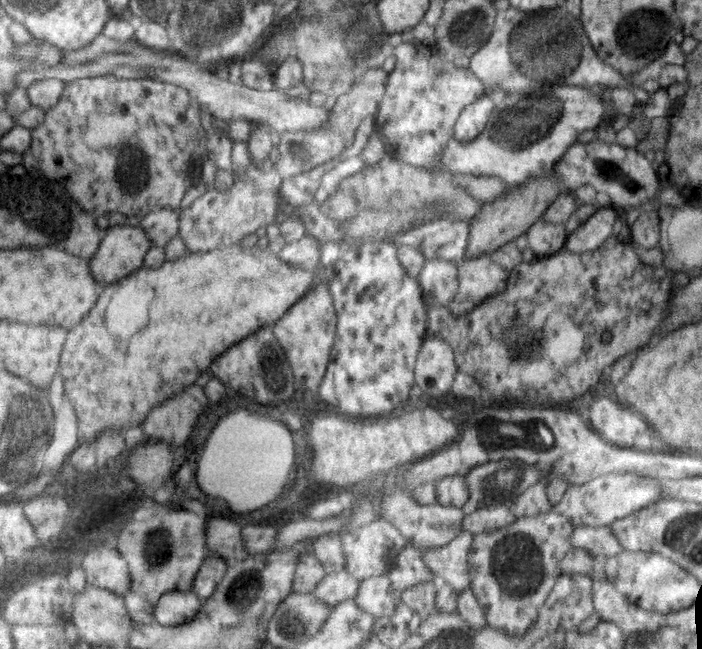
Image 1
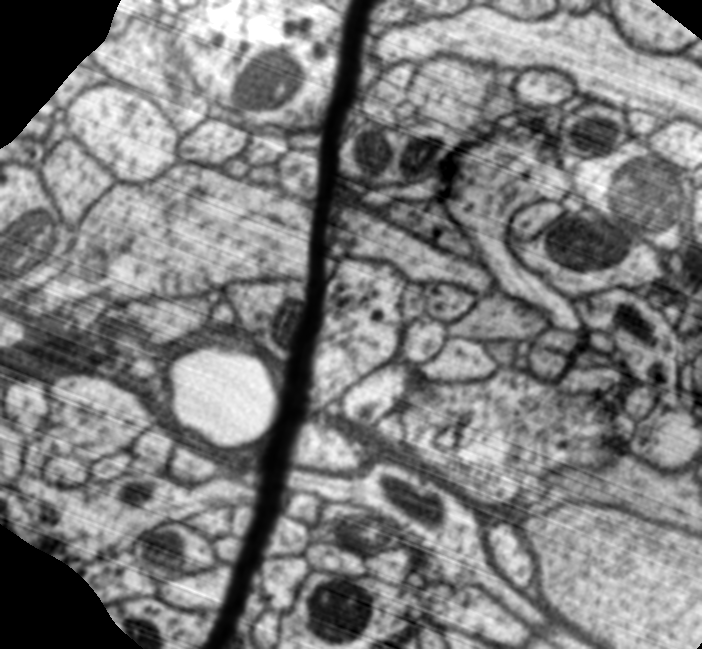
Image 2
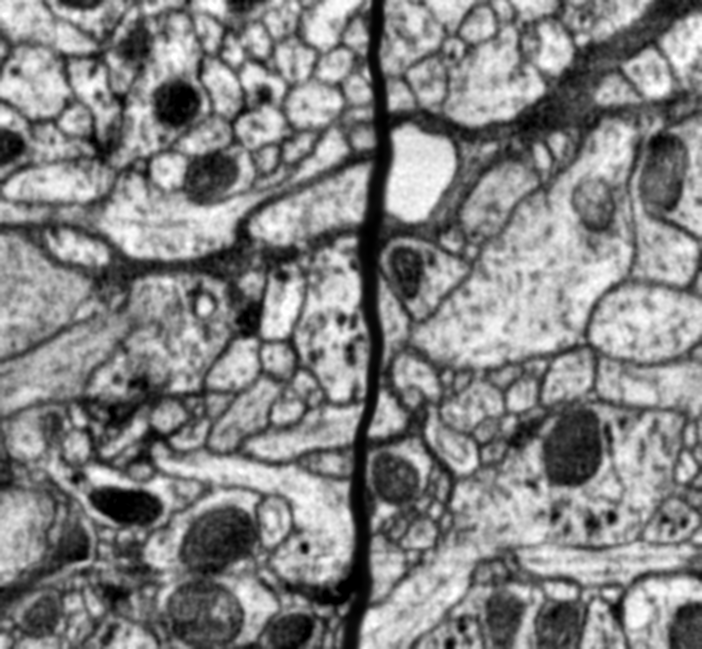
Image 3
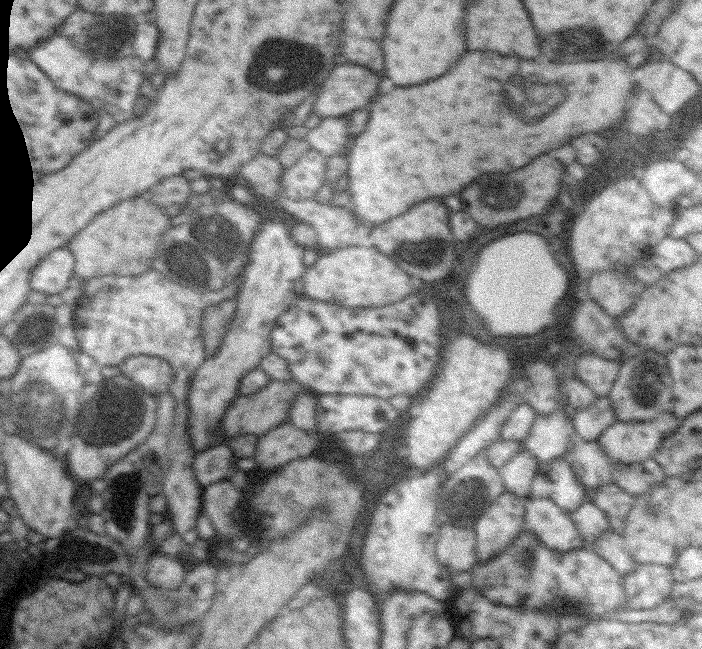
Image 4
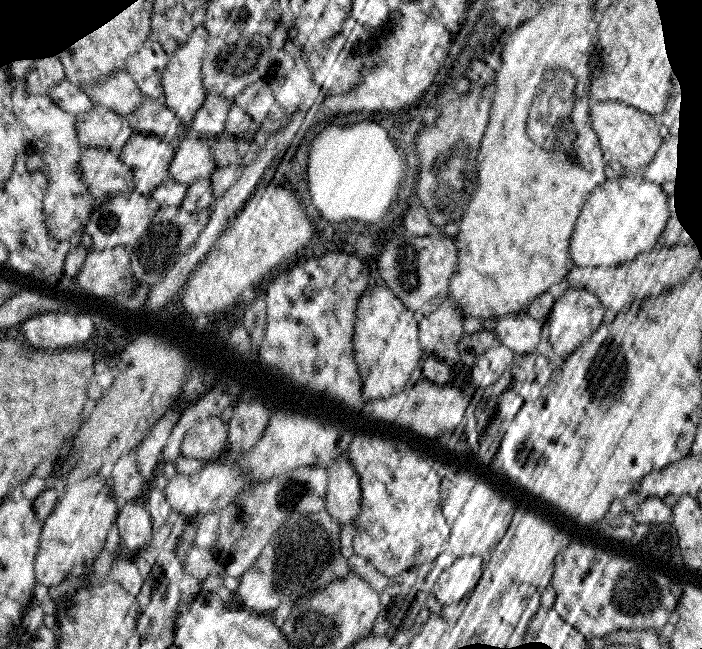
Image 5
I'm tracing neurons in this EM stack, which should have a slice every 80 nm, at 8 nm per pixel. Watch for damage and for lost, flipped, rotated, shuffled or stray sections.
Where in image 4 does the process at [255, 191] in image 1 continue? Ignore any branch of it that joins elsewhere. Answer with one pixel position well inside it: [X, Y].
[301, 181]

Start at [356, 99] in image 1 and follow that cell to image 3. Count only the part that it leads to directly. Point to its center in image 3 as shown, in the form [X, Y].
[387, 481]

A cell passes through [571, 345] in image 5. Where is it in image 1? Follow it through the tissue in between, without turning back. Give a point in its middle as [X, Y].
[122, 251]

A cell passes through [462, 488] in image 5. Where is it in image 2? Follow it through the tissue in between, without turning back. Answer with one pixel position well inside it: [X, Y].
[447, 89]

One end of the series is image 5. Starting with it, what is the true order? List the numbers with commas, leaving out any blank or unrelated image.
5, 4, 3, 2, 1

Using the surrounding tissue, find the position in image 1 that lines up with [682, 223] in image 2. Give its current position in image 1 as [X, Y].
[586, 55]

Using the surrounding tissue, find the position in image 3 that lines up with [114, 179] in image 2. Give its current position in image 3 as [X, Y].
[629, 284]

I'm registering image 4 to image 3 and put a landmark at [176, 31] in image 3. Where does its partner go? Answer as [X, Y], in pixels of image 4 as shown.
[594, 573]

